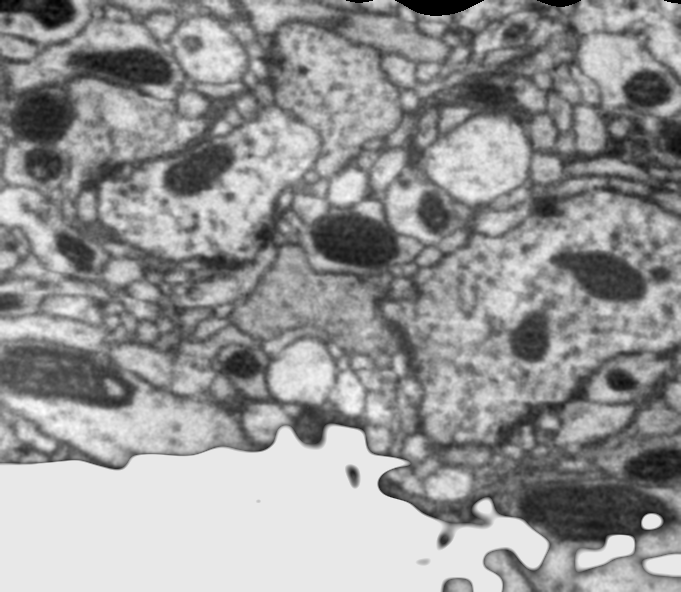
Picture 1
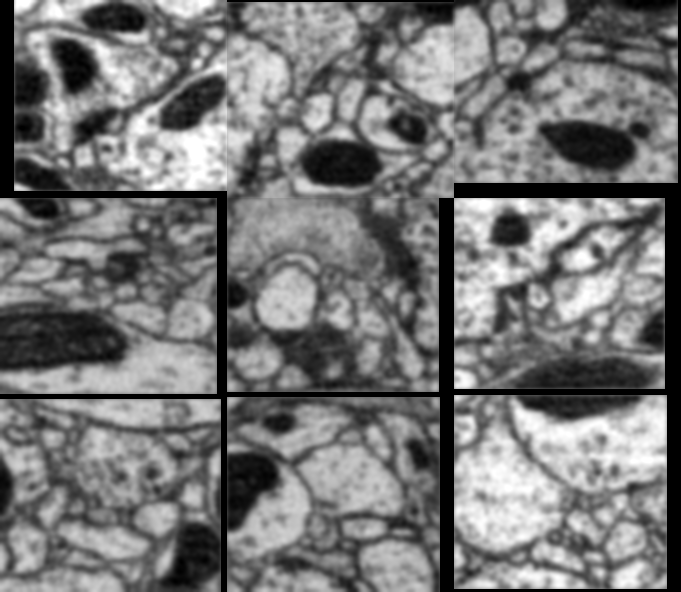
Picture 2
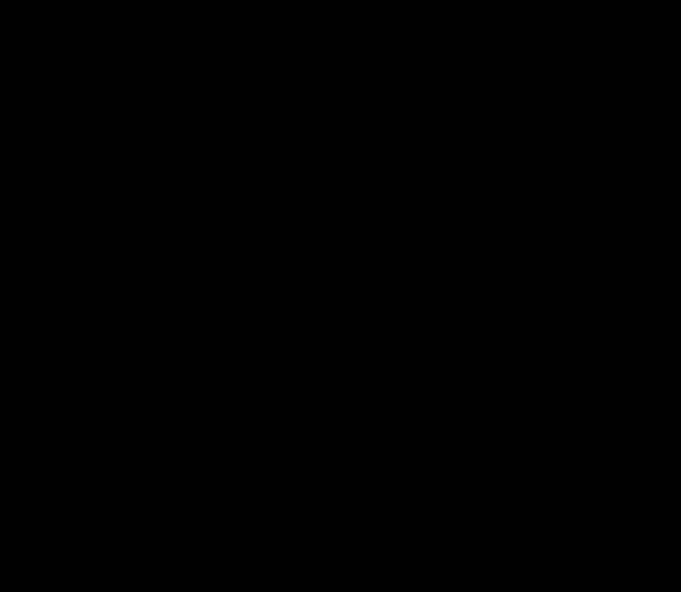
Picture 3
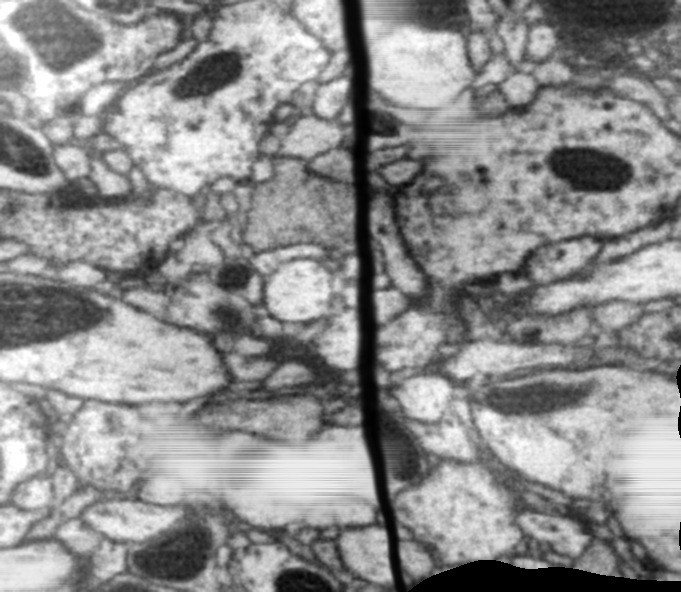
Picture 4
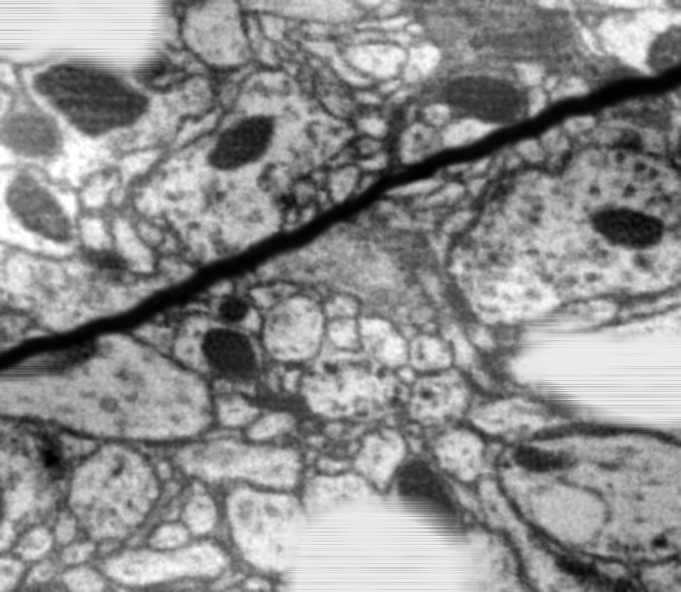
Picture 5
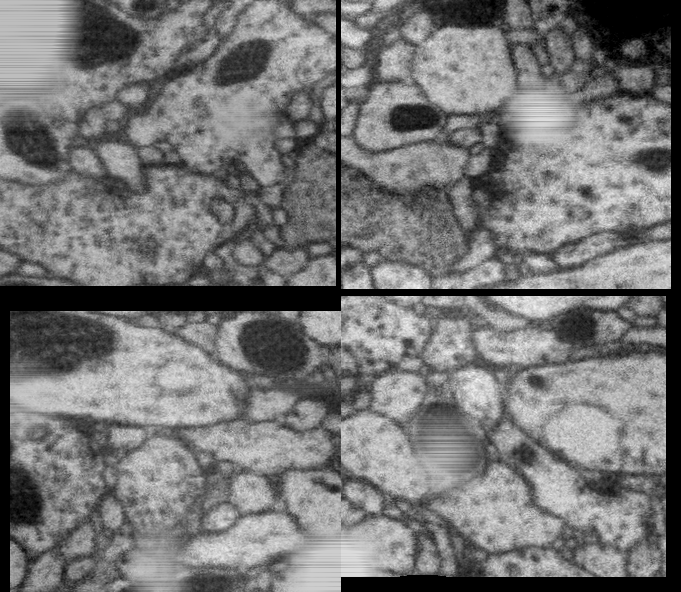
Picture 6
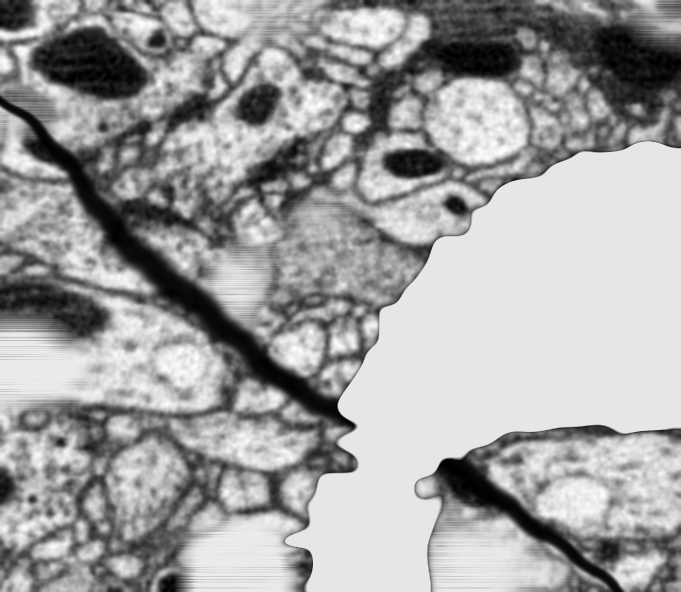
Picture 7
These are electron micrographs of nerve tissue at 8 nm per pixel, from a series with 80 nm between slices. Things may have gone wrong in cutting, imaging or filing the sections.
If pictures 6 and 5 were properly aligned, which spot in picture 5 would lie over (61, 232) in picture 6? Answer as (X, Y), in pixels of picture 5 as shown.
(59, 297)

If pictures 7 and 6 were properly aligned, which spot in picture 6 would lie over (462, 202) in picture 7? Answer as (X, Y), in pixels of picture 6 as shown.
(452, 154)

